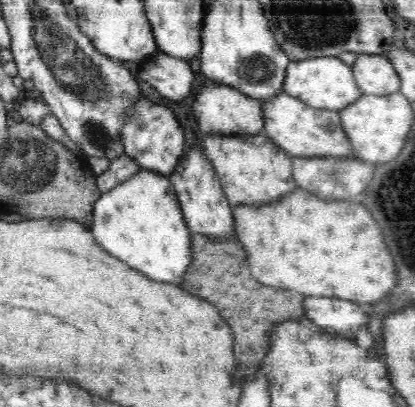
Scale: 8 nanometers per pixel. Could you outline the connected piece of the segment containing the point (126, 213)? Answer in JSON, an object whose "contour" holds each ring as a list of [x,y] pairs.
{"contour":[[[141,169],[125,183],[102,193],[94,207],[89,229],[107,253],[128,263],[153,282],[182,285],[182,277],[192,262],[191,231],[185,224],[168,177],[158,175],[154,170]]]}

